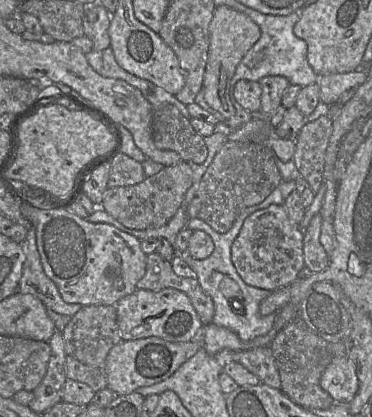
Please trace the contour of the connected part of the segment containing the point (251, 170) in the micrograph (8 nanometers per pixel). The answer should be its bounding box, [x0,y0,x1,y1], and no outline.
[187,141,282,234]

